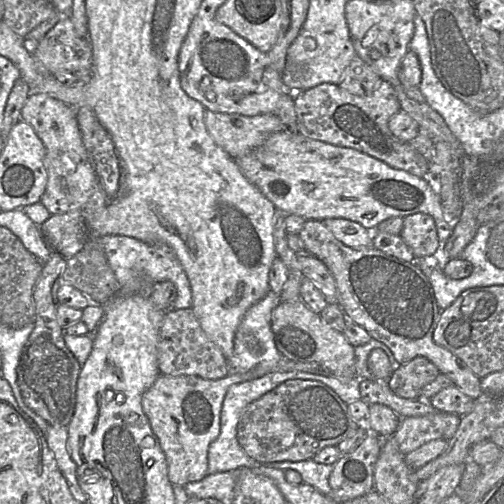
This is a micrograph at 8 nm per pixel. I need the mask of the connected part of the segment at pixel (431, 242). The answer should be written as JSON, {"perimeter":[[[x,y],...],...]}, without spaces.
{"perimeter":[[[415,213],[404,217],[400,236],[414,257],[441,254],[443,244],[439,241],[434,219],[428,214]]]}

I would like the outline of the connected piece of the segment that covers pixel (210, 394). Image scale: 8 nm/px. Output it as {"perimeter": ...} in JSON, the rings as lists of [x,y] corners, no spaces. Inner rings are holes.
{"perimeter":[[[281,358],[276,362],[261,362],[244,373],[228,373],[226,377],[208,380],[198,376],[168,376],[161,374],[142,396],[142,408],[165,455],[168,478],[173,485],[185,486],[208,475],[208,448],[220,432],[220,413],[228,388],[235,383],[260,378],[279,371],[311,371],[333,377],[328,369],[315,362],[299,362]]]}

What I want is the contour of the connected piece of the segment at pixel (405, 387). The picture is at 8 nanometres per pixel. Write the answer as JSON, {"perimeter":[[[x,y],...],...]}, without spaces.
{"perimeter":[[[418,356],[398,366],[387,379],[387,385],[399,397],[420,399],[423,388],[439,374],[439,369],[431,361]]]}

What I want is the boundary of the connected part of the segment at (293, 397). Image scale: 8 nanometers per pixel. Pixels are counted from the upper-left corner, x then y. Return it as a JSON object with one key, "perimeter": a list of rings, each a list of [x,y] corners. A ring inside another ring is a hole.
{"perimeter":[[[292,379],[247,405],[237,425],[237,440],[243,451],[259,463],[298,462],[312,459],[327,446],[337,446],[359,425],[352,419],[348,404],[327,385]]]}

